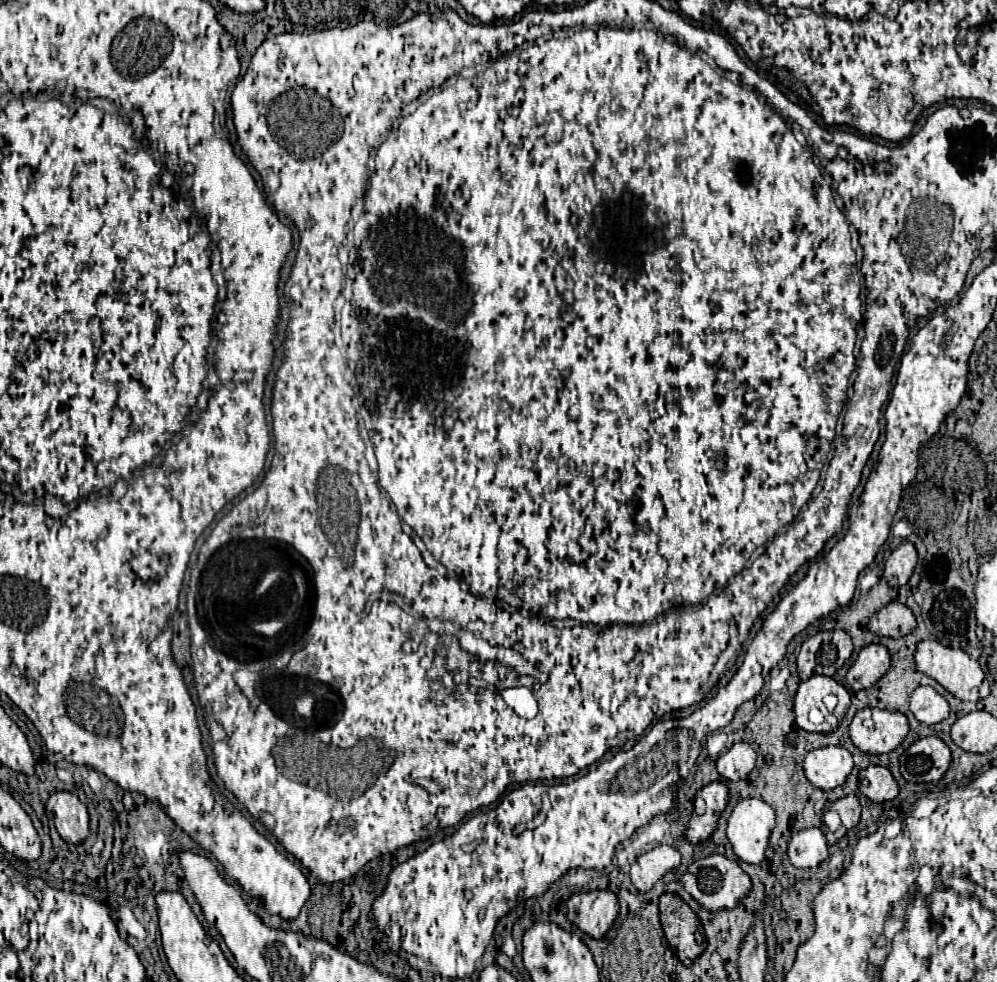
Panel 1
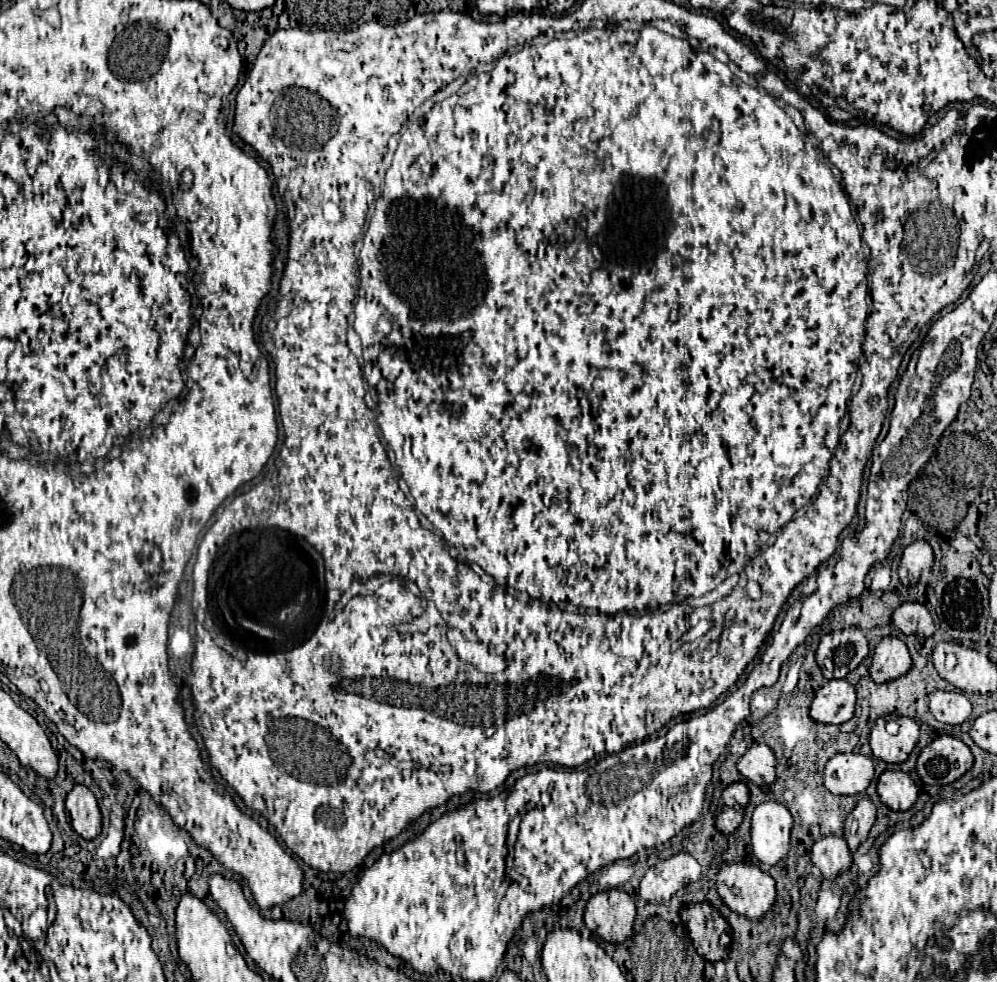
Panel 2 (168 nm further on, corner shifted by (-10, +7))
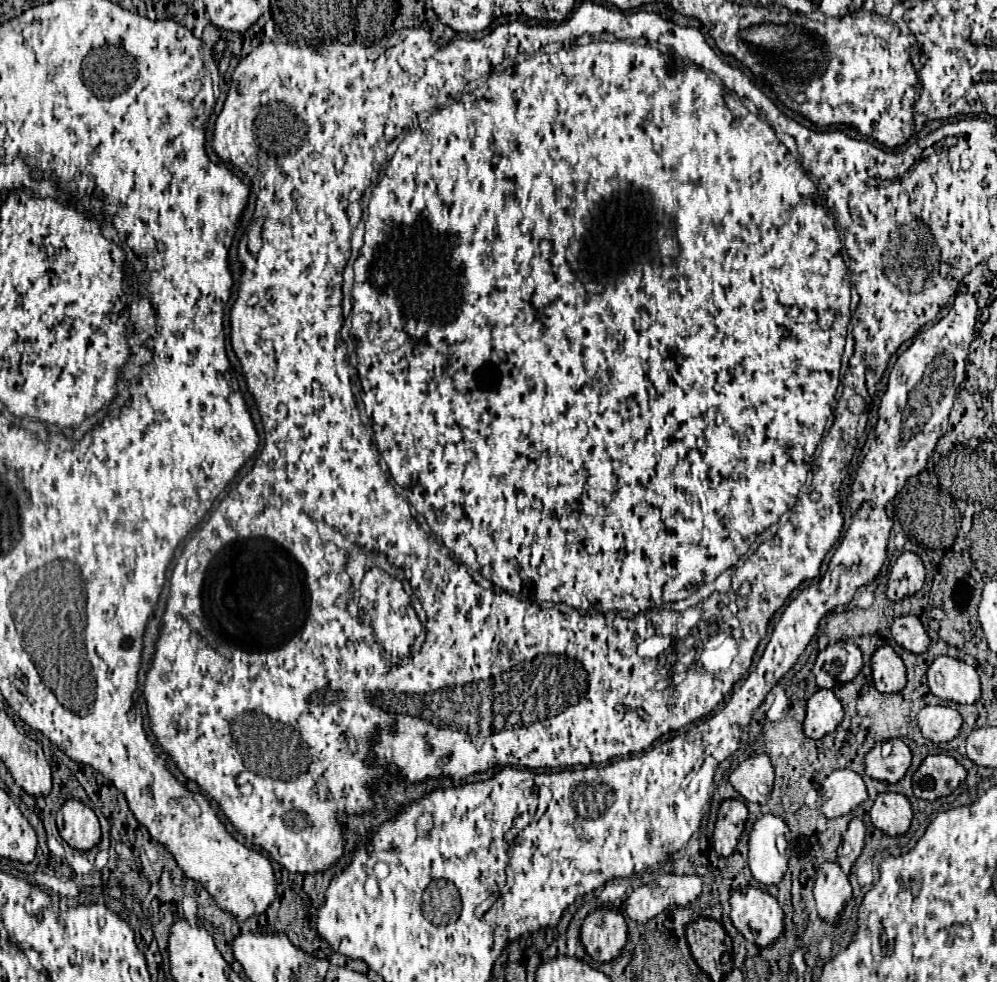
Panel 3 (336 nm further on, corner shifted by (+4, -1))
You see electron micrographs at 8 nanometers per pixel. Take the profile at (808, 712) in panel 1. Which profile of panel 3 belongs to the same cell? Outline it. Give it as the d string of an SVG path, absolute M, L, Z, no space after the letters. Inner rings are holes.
M817 690L807 702L803 730L809 738L823 738L843 720L843 706L833 690Z

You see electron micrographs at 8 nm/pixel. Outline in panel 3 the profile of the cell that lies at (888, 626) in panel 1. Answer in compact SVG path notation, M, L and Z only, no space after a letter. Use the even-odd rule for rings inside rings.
M899 616L891 624L891 636L893 640L903 646L905 650L913 654L923 654L929 646L929 636L925 634L925 628L921 626L917 616Z

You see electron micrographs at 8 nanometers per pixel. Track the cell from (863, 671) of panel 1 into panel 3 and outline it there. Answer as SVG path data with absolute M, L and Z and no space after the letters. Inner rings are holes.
M881 646L871 658L871 676L879 692L899 692L905 686L905 664L891 646Z

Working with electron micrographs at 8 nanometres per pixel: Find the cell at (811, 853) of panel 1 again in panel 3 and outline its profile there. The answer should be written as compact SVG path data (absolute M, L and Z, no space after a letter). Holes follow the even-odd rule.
M837 862L821 864L813 886L813 896L817 902L817 914L827 922L837 922L839 912L851 898L849 878Z

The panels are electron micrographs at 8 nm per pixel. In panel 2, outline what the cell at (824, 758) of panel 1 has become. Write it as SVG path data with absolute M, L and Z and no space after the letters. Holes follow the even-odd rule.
M837 754L825 766L825 788L839 796L855 796L867 790L875 774L871 758L861 754Z

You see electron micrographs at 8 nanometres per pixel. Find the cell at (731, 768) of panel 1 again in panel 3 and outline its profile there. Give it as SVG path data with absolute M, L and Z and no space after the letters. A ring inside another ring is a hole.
M757 754L743 760L729 776L731 786L749 802L765 804L767 796L759 794L759 786L773 784L773 766L767 754Z

